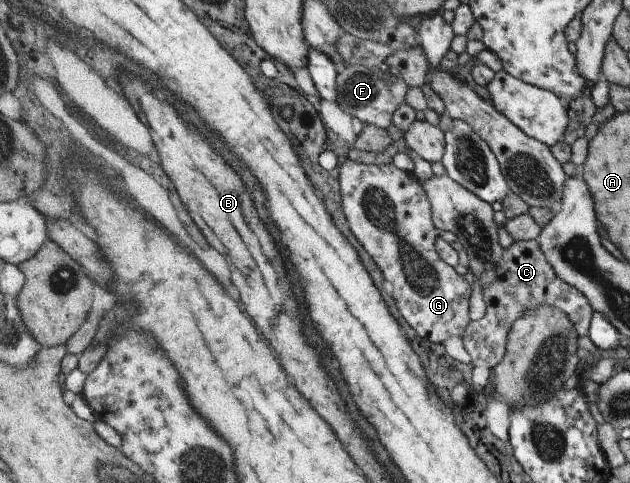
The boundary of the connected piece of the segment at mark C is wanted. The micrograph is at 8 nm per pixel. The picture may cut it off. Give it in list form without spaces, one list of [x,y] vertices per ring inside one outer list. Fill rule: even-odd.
[[[537,240],[513,242],[509,249],[504,250],[498,274],[500,275],[498,281],[483,291],[485,316],[472,321],[463,337],[475,367],[483,366],[492,370],[496,368],[506,354],[506,343],[514,323],[530,310],[540,306],[564,311],[581,337],[590,332],[595,312],[590,299],[579,288],[563,281],[555,273],[554,267],[542,252]]]

